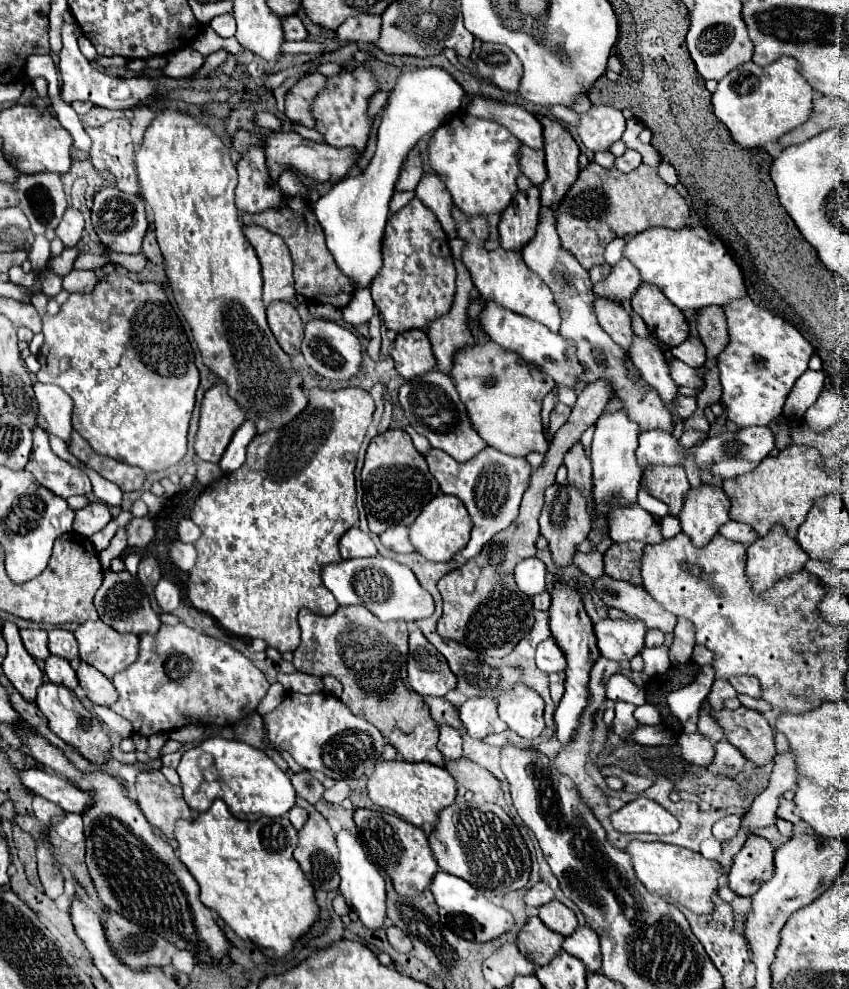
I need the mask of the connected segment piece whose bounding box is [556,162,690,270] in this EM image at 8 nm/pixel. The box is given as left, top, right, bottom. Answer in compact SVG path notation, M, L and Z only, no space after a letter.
M590 162L564 196L560 208L556 210L556 218L564 250L572 252L576 260L590 270L592 266L602 264L604 246L614 238L640 234L654 226L682 230L688 224L690 206L674 186L666 184L658 176L654 166L640 164L634 172L624 174L616 168L606 170L596 162Z

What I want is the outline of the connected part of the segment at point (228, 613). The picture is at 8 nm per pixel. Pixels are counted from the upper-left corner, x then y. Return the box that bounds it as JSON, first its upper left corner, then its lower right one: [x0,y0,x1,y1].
[188,388,376,654]

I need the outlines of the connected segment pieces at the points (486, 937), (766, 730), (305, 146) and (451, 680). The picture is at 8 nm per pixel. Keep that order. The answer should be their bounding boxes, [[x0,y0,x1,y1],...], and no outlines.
[[432,872,514,942],[712,706,774,766],[234,130,362,182],[408,628,456,696]]

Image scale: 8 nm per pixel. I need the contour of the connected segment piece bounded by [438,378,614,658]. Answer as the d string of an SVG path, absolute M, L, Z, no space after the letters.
M598 378L596 382L586 384L584 390L578 394L578 402L572 408L572 414L568 422L554 434L550 450L546 452L544 464L532 472L528 492L524 492L522 504L520 504L520 516L516 520L516 526L510 526L508 530L496 534L484 550L468 560L464 566L452 570L438 582L438 590L444 600L444 612L438 620L438 634L442 638L456 640L470 650L488 654L488 656L506 656L514 650L514 646L528 636L534 616L532 616L532 600L518 590L514 582L514 566L534 556L536 552L536 538L540 536L538 530L538 516L544 506L544 490L554 484L556 470L564 464L564 454L580 440L582 432L596 424L598 416L604 412L610 396L614 394L612 382Z

